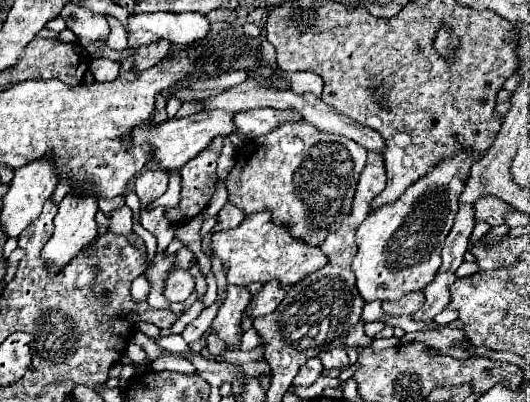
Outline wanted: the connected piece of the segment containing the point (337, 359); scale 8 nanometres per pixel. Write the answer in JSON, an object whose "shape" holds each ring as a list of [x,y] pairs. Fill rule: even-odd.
{"shape":[[[328,350],[328,352],[322,352],[322,356],[318,356],[324,364],[326,370],[346,370],[346,366],[350,366],[350,360],[348,360],[348,354],[346,350]]]}

